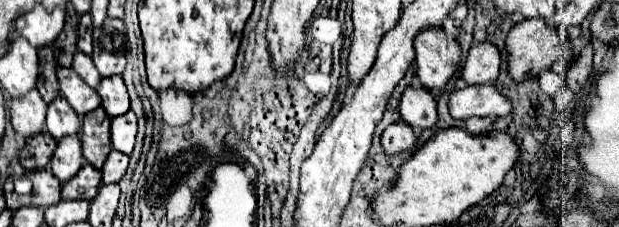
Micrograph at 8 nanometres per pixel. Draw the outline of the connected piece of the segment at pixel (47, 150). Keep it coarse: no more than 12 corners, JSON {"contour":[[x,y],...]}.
{"contour":[[45,131],[29,137],[19,163],[27,169],[47,167],[57,141]]}

